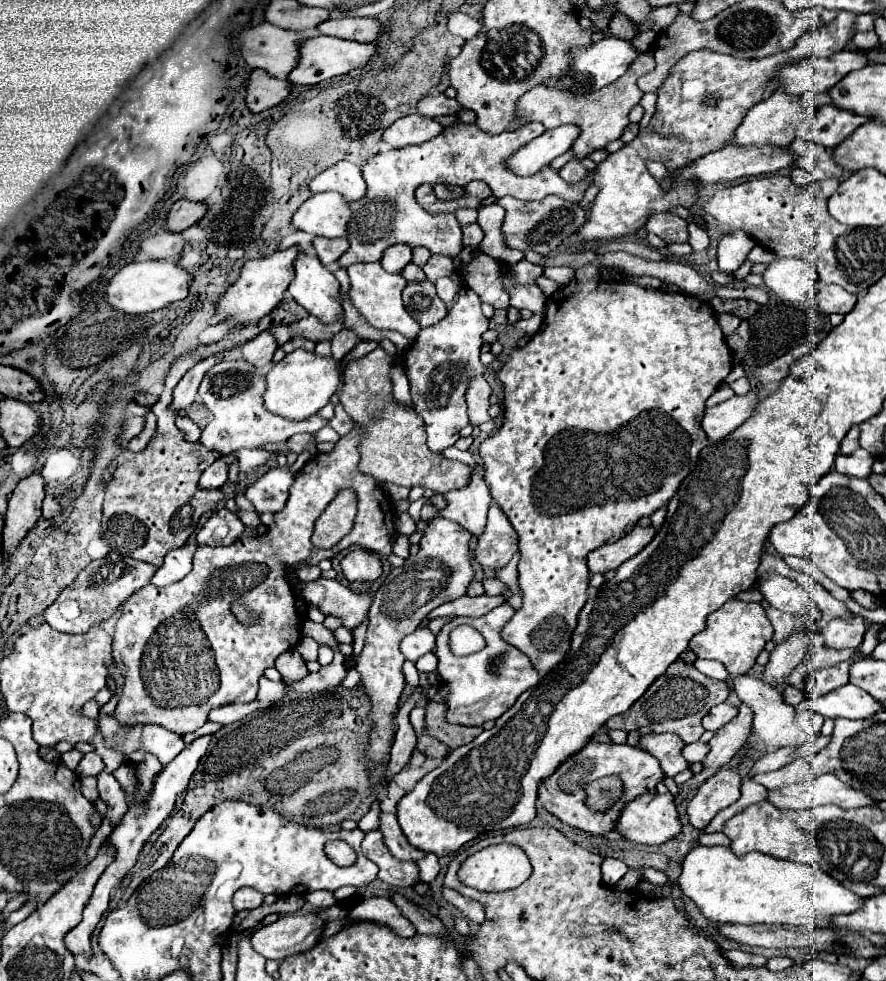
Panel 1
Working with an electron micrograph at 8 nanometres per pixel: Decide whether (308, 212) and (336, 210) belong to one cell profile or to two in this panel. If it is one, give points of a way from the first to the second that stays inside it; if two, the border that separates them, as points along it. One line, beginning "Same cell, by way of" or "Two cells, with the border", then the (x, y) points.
Same cell, by way of (322, 211)

